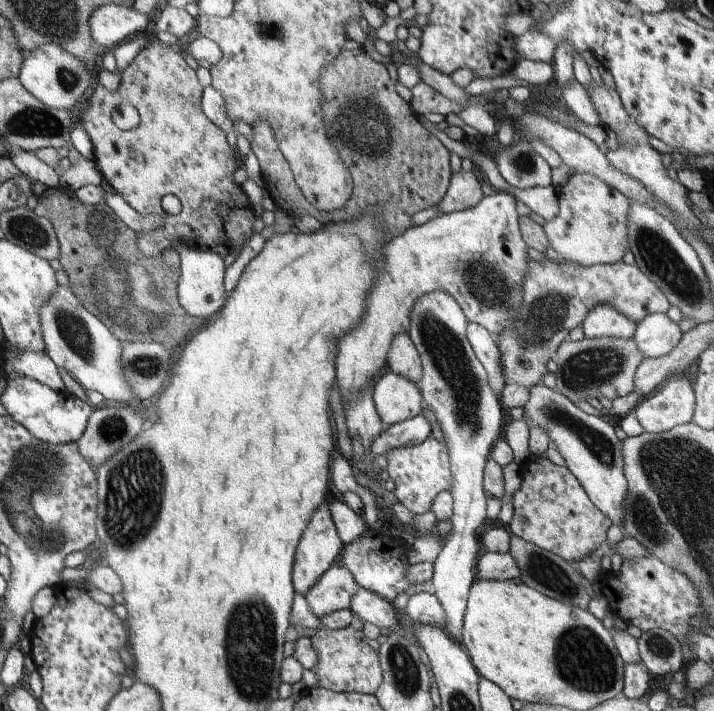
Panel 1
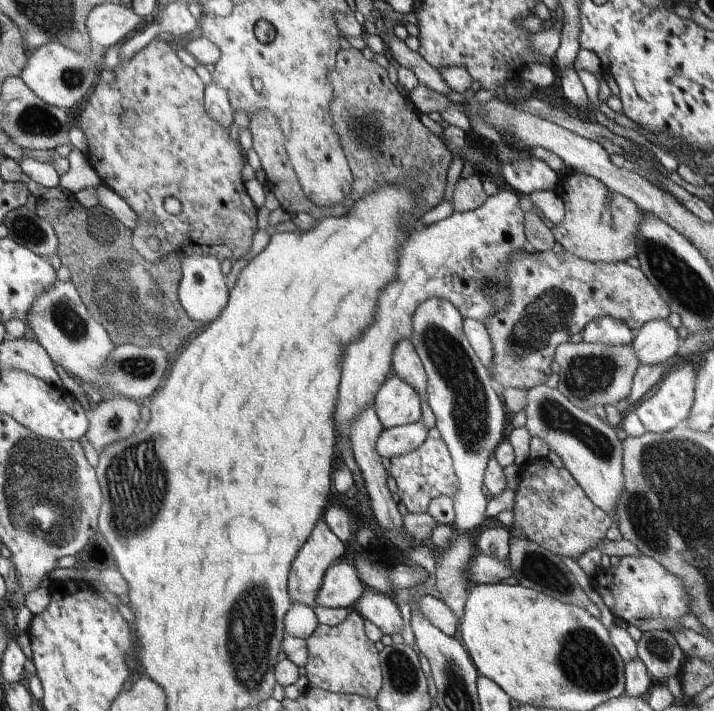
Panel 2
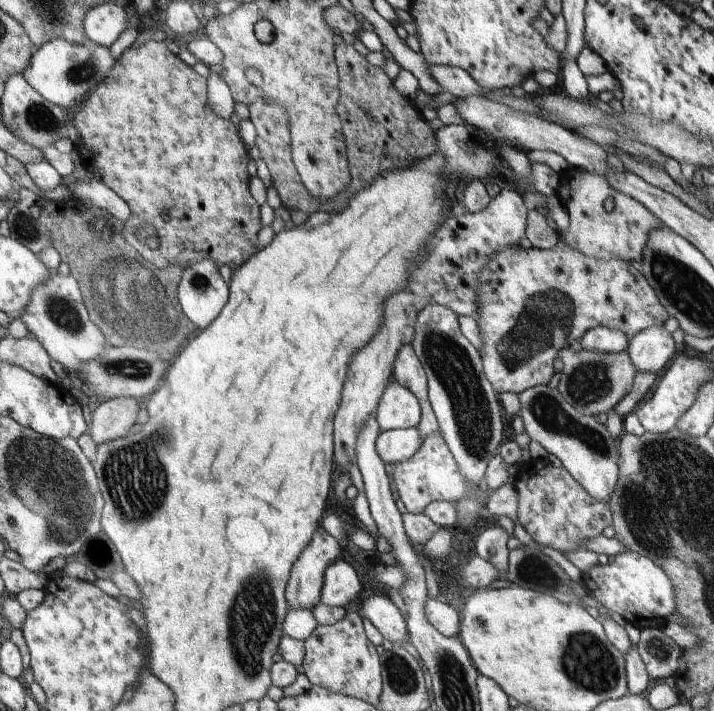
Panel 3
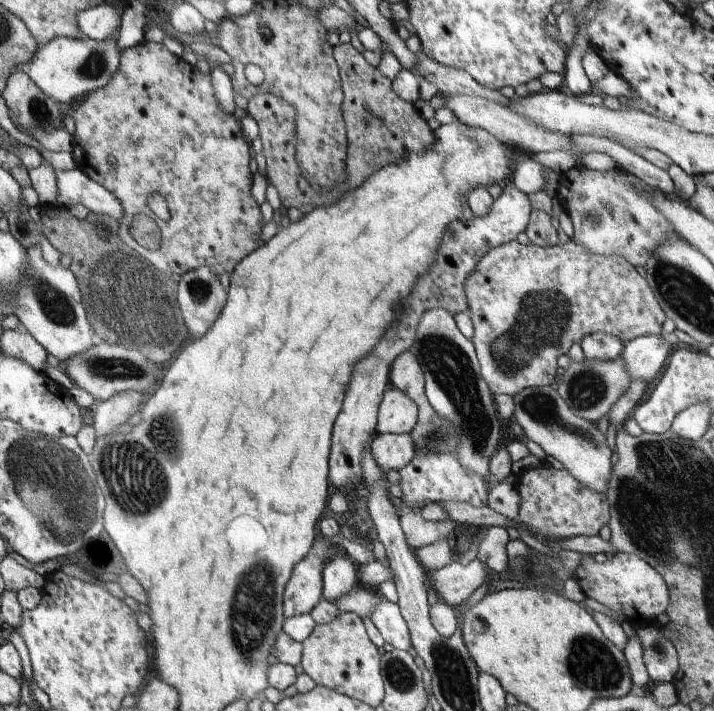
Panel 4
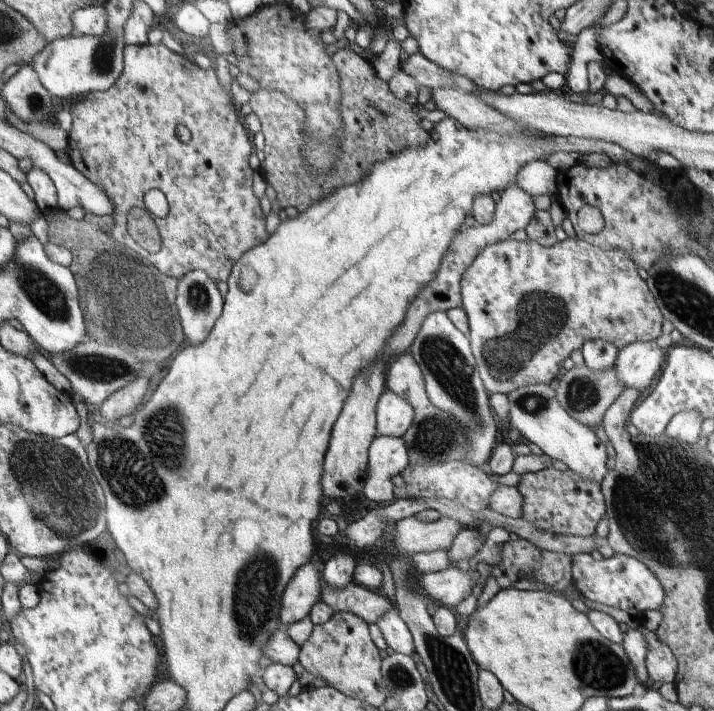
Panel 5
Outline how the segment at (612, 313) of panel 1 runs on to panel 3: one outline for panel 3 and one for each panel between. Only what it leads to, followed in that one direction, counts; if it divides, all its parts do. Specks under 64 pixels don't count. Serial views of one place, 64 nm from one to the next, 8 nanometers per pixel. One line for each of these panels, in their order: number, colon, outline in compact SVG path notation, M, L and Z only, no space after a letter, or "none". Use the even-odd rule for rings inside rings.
2: M599 314L583 326L583 342L607 342L607 344L629 344L635 330L631 330L623 320L609 314Z
3: M597 324L581 336L581 348L595 348L603 352L623 352L629 346L629 336L619 330L605 324Z

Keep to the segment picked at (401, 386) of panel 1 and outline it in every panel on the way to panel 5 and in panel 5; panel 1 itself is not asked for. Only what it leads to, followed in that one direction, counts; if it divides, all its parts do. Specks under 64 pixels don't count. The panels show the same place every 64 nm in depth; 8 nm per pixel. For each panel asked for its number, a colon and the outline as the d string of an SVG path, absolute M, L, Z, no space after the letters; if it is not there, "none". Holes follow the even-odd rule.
2: M395 374L383 380L377 392L373 394L373 408L383 430L421 420L419 394Z
3: M389 380L377 402L375 418L381 432L415 428L421 420L421 406L409 388L401 386L395 380Z
4: M387 388L377 410L375 434L409 434L419 418L417 404L401 390Z
5: M385 388L385 392L377 402L375 418L377 418L377 428L375 428L377 438L379 436L401 438L409 430L409 426L413 426L415 410L405 398Z

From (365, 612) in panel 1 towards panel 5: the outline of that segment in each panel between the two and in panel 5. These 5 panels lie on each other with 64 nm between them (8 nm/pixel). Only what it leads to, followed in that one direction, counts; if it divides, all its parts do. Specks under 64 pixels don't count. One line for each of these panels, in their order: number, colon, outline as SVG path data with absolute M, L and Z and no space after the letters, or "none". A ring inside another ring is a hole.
2: M363 590L351 610L357 612L363 622L365 620L371 622L383 636L393 638L393 634L401 634L403 622L401 622L399 606L389 596Z
3: M375 594L359 600L359 616L371 620L383 638L407 646L407 622L387 596Z
4: M379 596L379 602L375 604L369 618L375 624L375 628L379 630L379 634L383 636L383 640L389 642L395 650L407 650L409 648L411 636L409 636L407 624L405 624L397 604L391 604Z
5: M391 606L381 618L377 618L377 628L383 634L385 644L395 652L395 654L405 654L409 656L415 646L413 646L413 636L407 628L407 624L401 620L399 610L395 606Z

